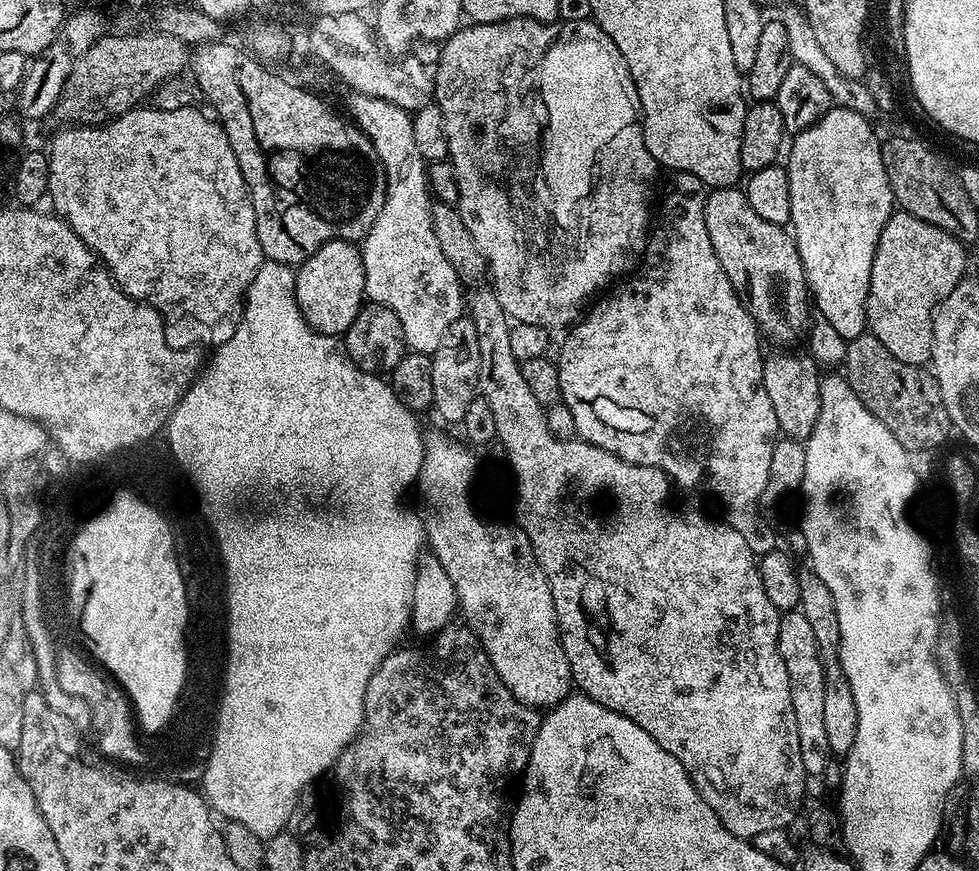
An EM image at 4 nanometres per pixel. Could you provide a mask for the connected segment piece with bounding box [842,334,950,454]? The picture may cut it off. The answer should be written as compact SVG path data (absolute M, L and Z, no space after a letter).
M865 334L847 341L842 368L854 394L858 394L860 401L888 427L890 434L894 434L894 438L898 438L904 448L919 454L923 448L938 447L947 438L950 433L948 411L942 402L942 390L935 375L927 367L898 362L898 358L894 358L894 354L890 354L890 350L886 350L886 346L882 346L876 336Z

